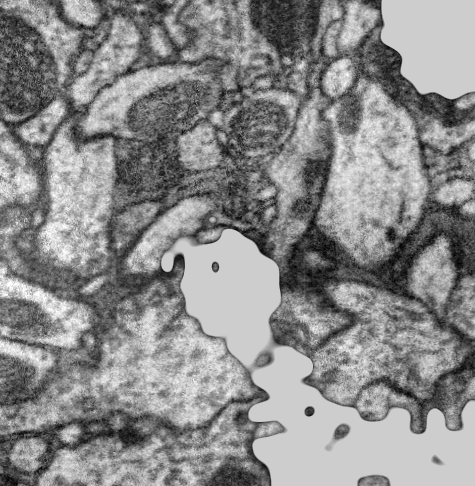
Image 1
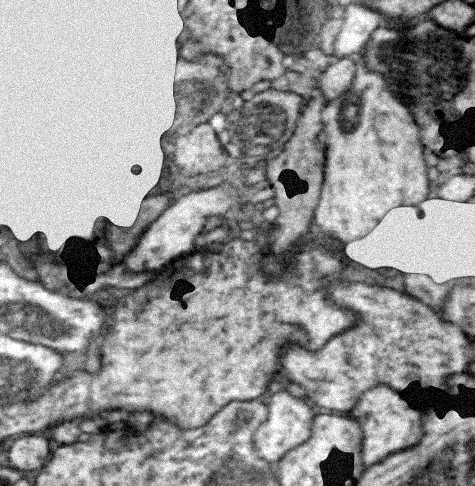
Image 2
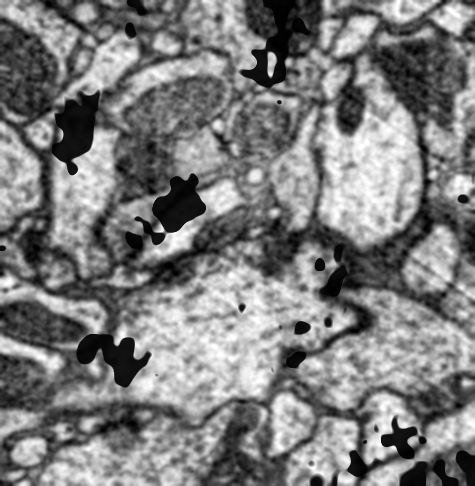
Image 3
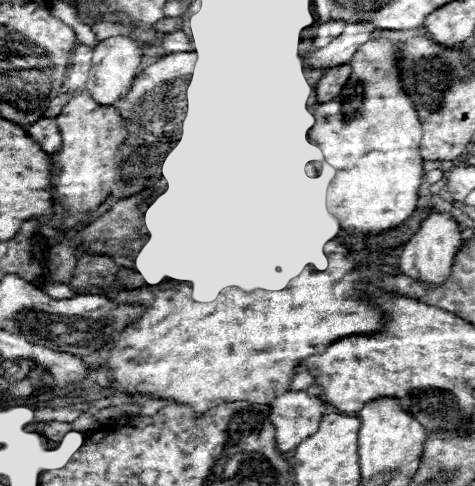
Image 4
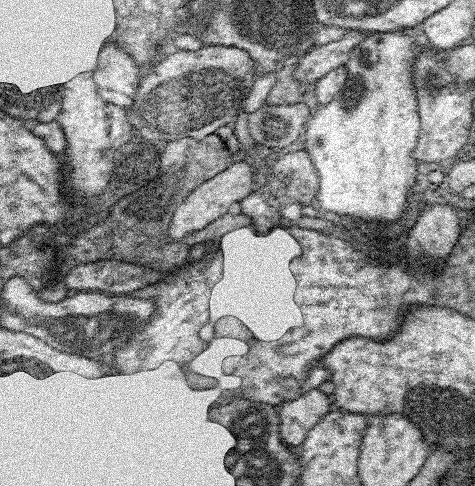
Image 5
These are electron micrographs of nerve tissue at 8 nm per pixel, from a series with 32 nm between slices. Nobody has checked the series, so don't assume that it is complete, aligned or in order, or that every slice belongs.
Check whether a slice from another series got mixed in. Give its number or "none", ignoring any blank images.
none

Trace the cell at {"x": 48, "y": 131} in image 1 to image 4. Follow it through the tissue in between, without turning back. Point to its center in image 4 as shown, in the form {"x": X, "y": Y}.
{"x": 45, "y": 131}

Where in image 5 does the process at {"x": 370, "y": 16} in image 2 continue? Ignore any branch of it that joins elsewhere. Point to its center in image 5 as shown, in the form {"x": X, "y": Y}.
{"x": 320, "y": 60}

